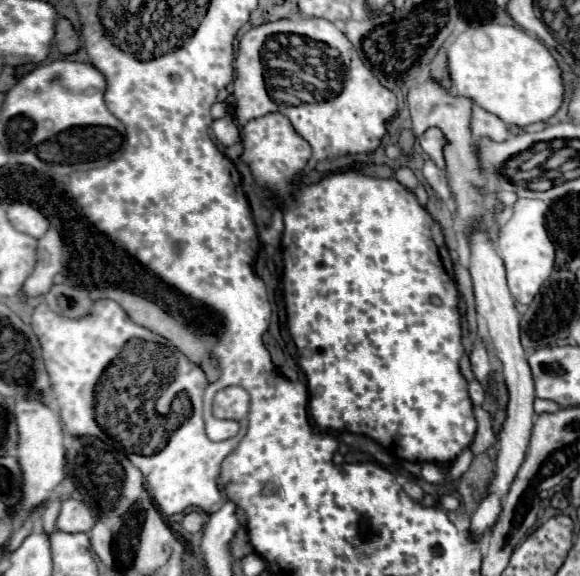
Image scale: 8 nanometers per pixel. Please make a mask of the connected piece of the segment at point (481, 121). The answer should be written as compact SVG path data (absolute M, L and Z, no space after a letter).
M474 105L472 107L472 135L492 137L492 141L504 141L510 135L510 131L508 131L508 125L500 117Z

